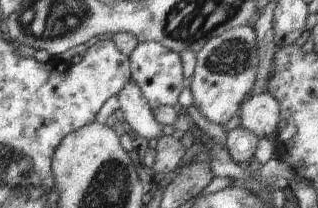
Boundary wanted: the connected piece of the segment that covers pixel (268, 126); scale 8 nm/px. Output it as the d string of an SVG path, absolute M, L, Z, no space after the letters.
M267 91L254 94L241 104L237 116L240 119L238 127L244 127L262 139L278 129L280 103Z

